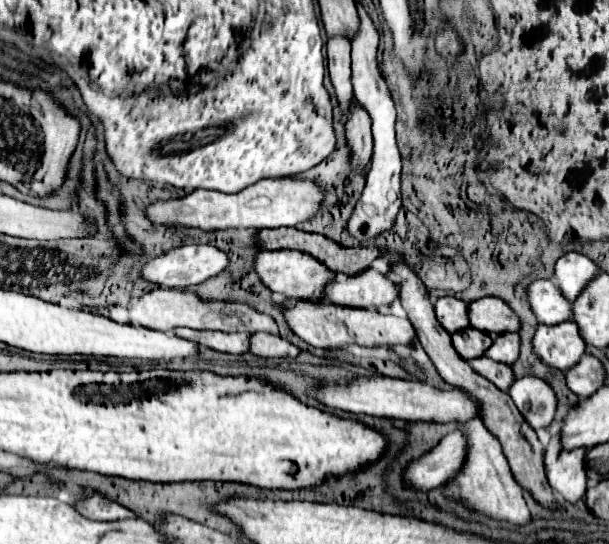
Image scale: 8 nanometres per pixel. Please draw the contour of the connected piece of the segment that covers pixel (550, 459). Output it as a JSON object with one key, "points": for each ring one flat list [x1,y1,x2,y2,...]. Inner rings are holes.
{"points":[[554,434,544,452,544,464,548,468,548,482,556,488,564,500,578,502,586,494,586,470,584,458,588,448,564,450,560,434]]}

